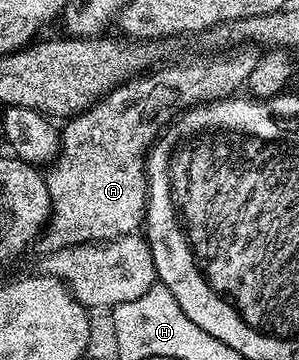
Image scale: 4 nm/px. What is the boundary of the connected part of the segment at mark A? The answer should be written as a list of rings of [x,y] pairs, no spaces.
[[[238,47],[225,55],[202,56],[206,57],[200,58],[199,61],[178,61],[175,65],[162,63],[145,73],[140,73],[137,77],[132,77],[129,81],[125,81],[123,85],[117,85],[110,93],[101,97],[91,109],[85,109],[83,113],[78,113],[76,116],[69,118],[63,124],[66,126],[61,126],[61,145],[58,155],[48,165],[50,173],[47,172],[45,174],[48,195],[50,196],[50,220],[46,222],[46,228],[40,234],[40,245],[43,245],[44,250],[53,251],[60,248],[70,248],[73,245],[116,241],[120,236],[137,233],[143,228],[146,219],[146,155],[150,152],[151,145],[158,140],[166,126],[173,122],[176,115],[187,109],[194,108],[195,105],[200,105],[207,101],[221,101],[224,97],[231,97],[237,94],[245,86],[248,74],[255,69],[260,53],[254,47]]]

